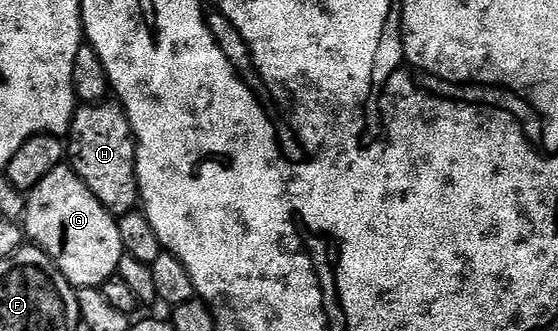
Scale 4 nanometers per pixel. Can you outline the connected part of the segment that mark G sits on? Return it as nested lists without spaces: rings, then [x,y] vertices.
[[[62,165],[51,173],[47,173],[47,177],[39,181],[37,188],[28,192],[27,200],[23,216],[23,230],[28,242],[40,251],[46,251],[49,254],[51,261],[59,269],[59,273],[63,273],[63,277],[73,288],[101,288],[108,279],[117,275],[117,267],[121,264],[122,255],[125,254],[123,241],[119,237],[117,219],[100,203],[95,193],[87,189],[85,182],[73,172],[72,167]]]

